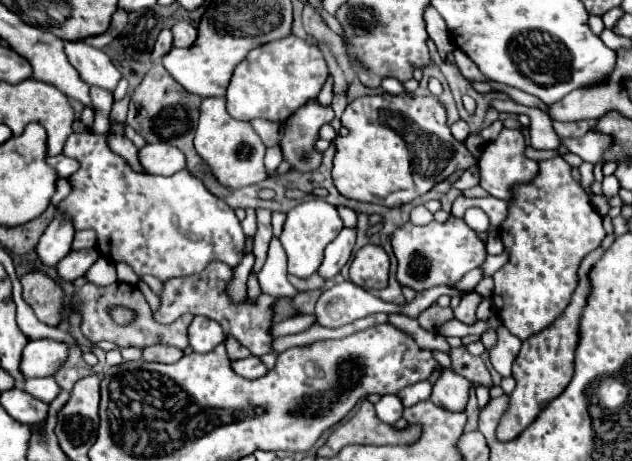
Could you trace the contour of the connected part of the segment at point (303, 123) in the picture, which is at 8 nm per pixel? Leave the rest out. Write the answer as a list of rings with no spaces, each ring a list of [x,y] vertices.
[[[317,100],[299,108],[295,116],[285,122],[285,136],[281,140],[283,160],[293,172],[315,172],[321,166],[323,154],[315,148],[319,140],[319,128],[333,120],[331,108],[321,108]]]

